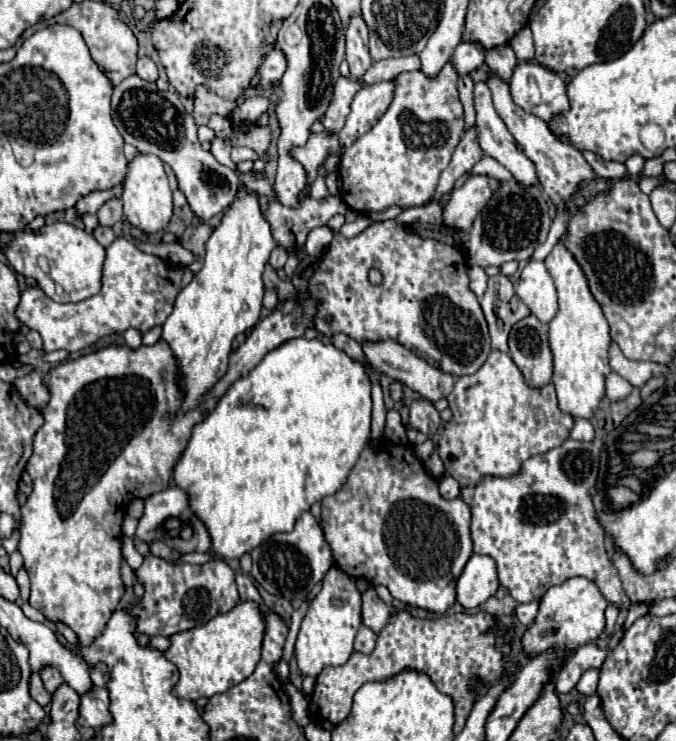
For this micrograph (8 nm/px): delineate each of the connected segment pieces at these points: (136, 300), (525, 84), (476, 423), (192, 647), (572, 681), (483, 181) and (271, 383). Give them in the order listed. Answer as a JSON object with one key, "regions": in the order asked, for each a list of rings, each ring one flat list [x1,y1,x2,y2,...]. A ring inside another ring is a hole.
{"regions":[[[117,237,109,247,107,247,107,259,105,259,105,267,103,267,103,287,97,295,83,299,79,303,57,303,51,301,39,287,29,287,27,291,21,293,21,301,15,309,15,317,19,319,21,325,27,325,29,329,39,331,41,339,43,339,43,349,45,351,57,351,57,349,65,349,65,351,81,351,89,345,93,345,97,339,111,335,111,333,123,333,129,327,135,327,143,333,147,333,151,327,165,323,165,319,169,317,175,297,177,293,193,279,193,273,187,267,173,267,165,261,161,261,155,255,147,255,143,253,135,241,125,239,125,237]],[[521,61,511,77,511,97,527,113,551,123,555,113,567,113,567,83,537,61]],[[491,351,487,361,473,375,457,377,455,389,449,393,447,399,449,399,449,409,451,409,453,417,451,417,451,421,447,421,443,425,443,433,437,443,437,453,439,453,441,461,445,463,447,475,457,479,461,487,479,485,479,481,487,475,511,477,511,475,519,473,519,469,521,469,523,461,527,461,527,457,533,457,533,455,539,455,539,453,559,447,569,437,569,431,573,427,573,417,561,413,561,409,557,407,555,387,551,383,545,387,539,387,539,389,529,387,523,379,521,371,513,363,513,359,501,351],[535,407,545,409,545,415,547,415,545,425,539,425,535,421]],[[239,603,229,613,219,613,209,623,175,633,169,637,169,649,165,651,167,661,179,669,179,681,175,695,181,699,197,701,199,697,211,697,223,693,229,687,247,679,261,659,261,641,265,635,265,621,255,603]],[[621,628,613,634,610,644,601,649,597,647,595,643,587,643,583,647,579,647,575,651,575,655,563,665,559,677,557,677,557,693,569,693,575,689,577,681,581,679,581,675,587,671,587,669,599,669,607,657,607,653,611,651,622,639,624,635,624,629]],[[471,175,463,187,451,193,449,203,443,207,445,225,457,225,459,229,469,231,479,209,483,209,491,199,491,193,495,193,495,185,499,185,499,181,493,177]],[[297,337,269,351,261,363,249,371,247,377,235,381,217,407,195,425,187,447,173,469,173,477,175,485,187,493,191,511,207,525,207,531,211,533,211,551,223,559,241,559,267,537,289,533,295,519,315,501,337,493,343,487,343,481,347,481,349,471,355,467,359,453,365,449,369,433,371,381,365,367,351,361,331,343,327,345,321,339]]]}

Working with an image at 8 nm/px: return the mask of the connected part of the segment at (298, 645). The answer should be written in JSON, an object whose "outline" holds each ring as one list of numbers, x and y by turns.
{"outline":[[331,567,323,577,323,587,313,599,301,621,295,641,295,659,303,675,317,677,327,665,343,665,353,653,353,639,361,627,361,593,355,579,337,567]]}

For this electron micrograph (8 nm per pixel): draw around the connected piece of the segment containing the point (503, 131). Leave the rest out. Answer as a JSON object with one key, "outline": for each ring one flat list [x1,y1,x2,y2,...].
{"outline":[[475,83,475,109,477,109,477,131,479,131,479,145,481,149,497,159,503,167,507,167,513,175,515,181,519,181,521,185,539,185,537,173,535,173,535,165,531,165,531,159,523,153,523,149,519,149,519,145,515,145,515,137,511,137,507,125,503,123,503,119,495,113,493,101,491,101,491,91,487,89,487,83]]}

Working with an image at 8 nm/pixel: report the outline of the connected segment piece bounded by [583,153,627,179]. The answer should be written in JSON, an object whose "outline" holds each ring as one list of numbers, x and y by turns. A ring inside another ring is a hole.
{"outline":[[583,153,583,159,595,169,595,173,603,179,613,179,613,177,623,177,627,175,625,165,623,163,615,163,615,161,603,161,599,155,595,153]]}

